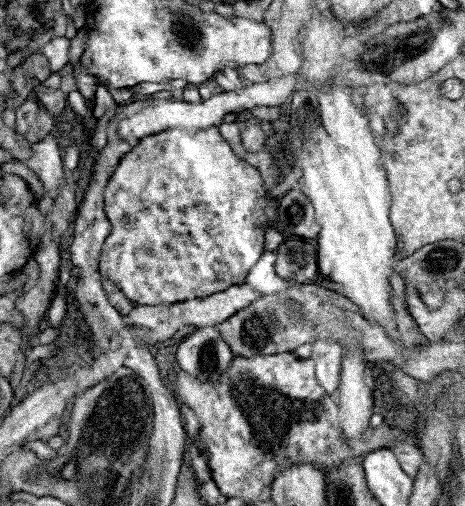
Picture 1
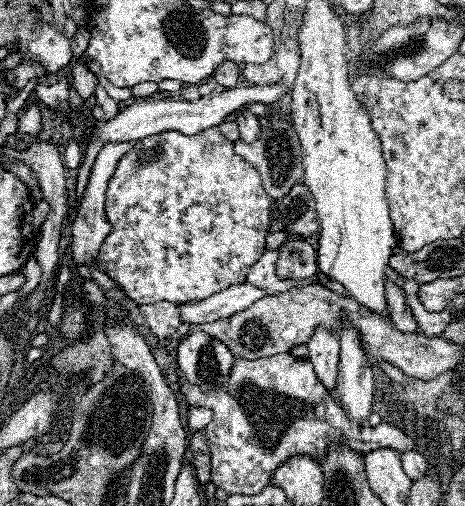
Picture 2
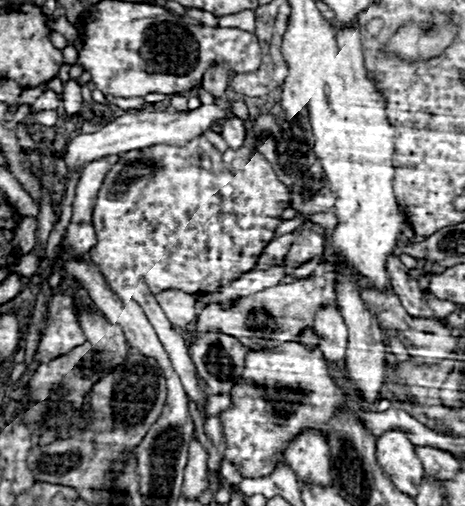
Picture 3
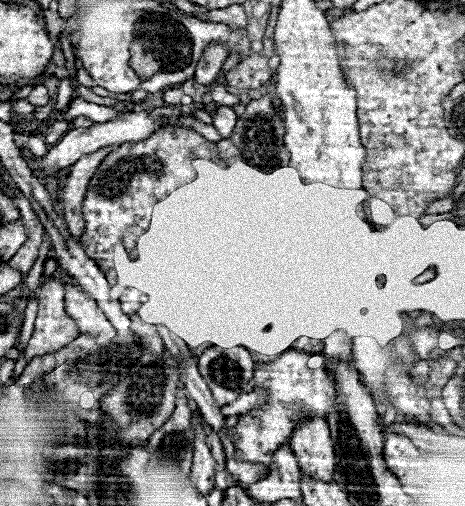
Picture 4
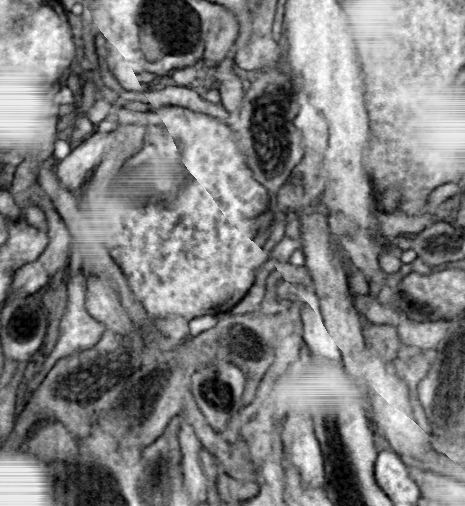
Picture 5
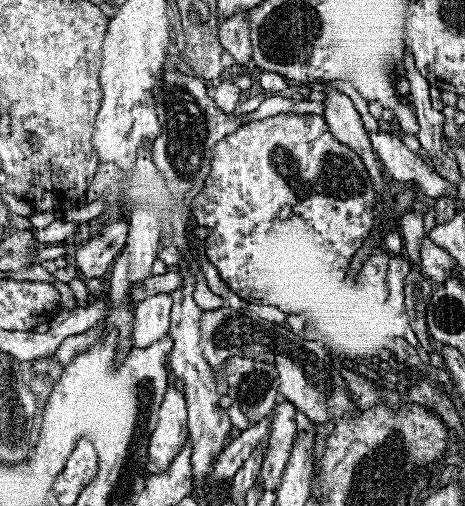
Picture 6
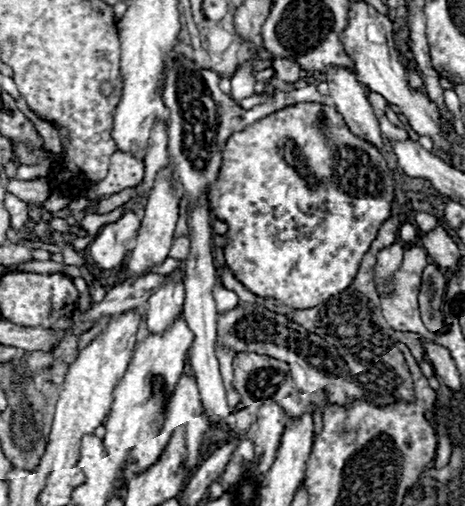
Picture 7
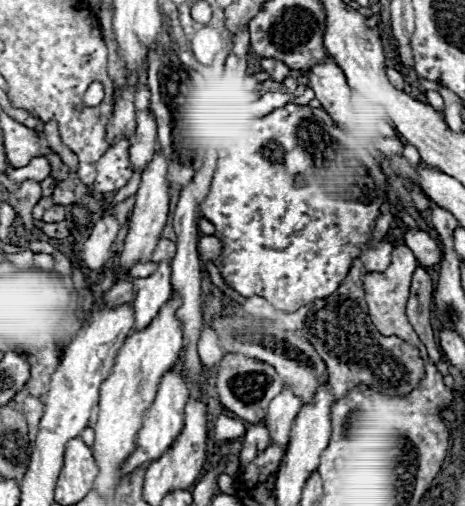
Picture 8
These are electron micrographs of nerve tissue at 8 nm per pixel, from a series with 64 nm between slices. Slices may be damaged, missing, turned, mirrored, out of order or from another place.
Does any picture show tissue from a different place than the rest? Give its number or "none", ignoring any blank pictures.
none

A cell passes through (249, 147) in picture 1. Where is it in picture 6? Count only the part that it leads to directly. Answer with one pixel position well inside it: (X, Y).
(227, 94)

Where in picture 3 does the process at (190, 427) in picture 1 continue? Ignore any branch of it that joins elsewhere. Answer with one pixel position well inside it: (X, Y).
(216, 406)

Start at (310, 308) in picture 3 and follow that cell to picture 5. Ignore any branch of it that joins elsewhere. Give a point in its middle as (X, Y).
(144, 412)

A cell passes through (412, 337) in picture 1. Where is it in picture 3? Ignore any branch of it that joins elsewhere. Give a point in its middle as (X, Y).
(405, 282)

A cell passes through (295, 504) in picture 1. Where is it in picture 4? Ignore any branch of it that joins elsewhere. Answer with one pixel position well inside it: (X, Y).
(312, 443)

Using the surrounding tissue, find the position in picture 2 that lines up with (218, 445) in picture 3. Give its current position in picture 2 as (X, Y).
(207, 457)

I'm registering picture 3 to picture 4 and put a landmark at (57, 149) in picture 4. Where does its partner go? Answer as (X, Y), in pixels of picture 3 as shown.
(63, 154)

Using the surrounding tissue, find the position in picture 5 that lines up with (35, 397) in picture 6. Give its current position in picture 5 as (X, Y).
(421, 387)

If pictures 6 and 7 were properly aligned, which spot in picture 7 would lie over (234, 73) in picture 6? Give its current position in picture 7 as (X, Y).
(247, 69)

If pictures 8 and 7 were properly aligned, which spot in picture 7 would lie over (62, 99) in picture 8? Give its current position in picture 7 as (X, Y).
(75, 95)

